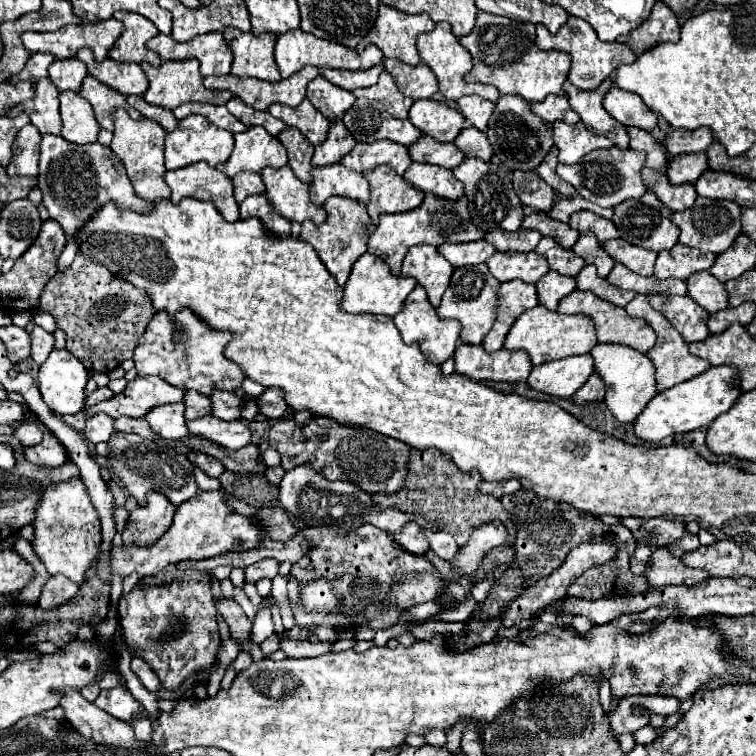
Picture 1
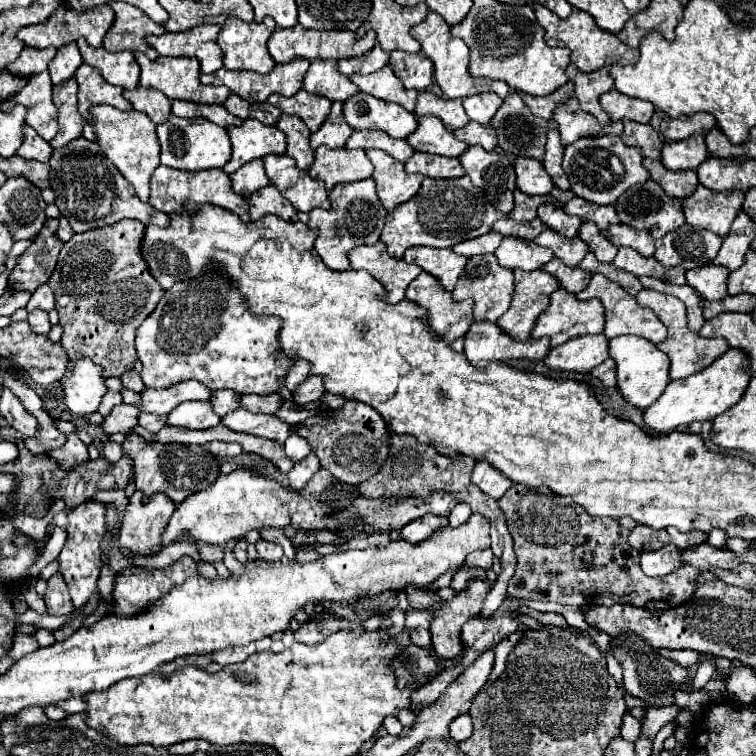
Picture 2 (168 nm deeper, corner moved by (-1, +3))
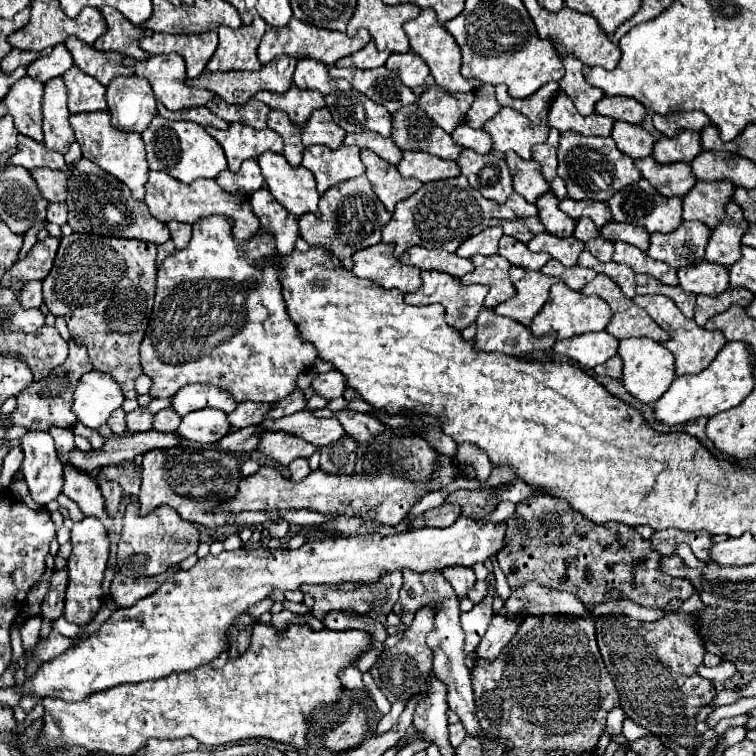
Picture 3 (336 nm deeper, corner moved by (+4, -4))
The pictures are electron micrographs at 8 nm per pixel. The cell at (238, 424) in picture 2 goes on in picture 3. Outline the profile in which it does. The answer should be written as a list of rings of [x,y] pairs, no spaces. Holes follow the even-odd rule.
[[[301,410],[277,420],[263,420],[259,426],[265,432],[287,432],[291,436],[303,438],[317,448],[337,442],[345,434],[337,418],[317,418],[311,414],[311,410]]]

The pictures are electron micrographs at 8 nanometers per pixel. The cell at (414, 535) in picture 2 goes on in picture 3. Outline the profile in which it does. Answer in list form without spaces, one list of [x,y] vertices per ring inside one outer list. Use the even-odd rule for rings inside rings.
[[[443,504],[439,508],[427,510],[421,518],[413,520],[409,528],[419,530],[419,528],[449,528],[459,516],[459,506],[455,504]]]

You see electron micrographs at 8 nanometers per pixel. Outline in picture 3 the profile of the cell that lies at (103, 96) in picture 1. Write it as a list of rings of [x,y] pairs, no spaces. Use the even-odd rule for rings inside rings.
[[[69,68],[63,74],[63,82],[69,92],[69,112],[71,114],[107,110],[105,86],[99,84],[95,78],[87,76],[79,68]]]

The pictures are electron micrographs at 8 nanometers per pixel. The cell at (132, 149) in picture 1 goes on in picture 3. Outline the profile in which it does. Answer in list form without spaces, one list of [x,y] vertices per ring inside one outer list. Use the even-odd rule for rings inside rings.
[[[87,112],[87,114],[73,114],[69,118],[77,142],[81,144],[83,156],[99,164],[103,170],[113,174],[117,180],[129,186],[131,196],[135,200],[143,200],[145,196],[145,182],[147,182],[147,156],[145,156],[145,142],[139,132],[129,132],[121,128],[113,128],[111,124],[111,112]]]

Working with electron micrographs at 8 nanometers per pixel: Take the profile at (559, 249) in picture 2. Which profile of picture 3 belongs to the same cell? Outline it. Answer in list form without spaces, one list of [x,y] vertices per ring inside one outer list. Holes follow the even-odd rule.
[[[547,232],[535,236],[527,244],[527,248],[531,252],[547,252],[547,254],[551,254],[551,258],[559,260],[561,264],[567,264],[567,268],[575,266],[579,254],[583,252],[583,244],[579,240],[575,240],[573,236],[569,236],[569,238],[557,238],[557,236],[547,234]]]

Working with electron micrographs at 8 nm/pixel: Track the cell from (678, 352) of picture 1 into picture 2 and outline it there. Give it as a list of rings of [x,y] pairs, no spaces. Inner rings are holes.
[[[642,289],[638,295],[636,295],[636,301],[642,305],[642,307],[650,307],[658,319],[668,327],[668,337],[658,343],[656,347],[660,351],[664,351],[668,357],[670,357],[670,379],[682,379],[682,377],[690,377],[698,371],[702,371],[704,367],[708,367],[710,363],[714,363],[722,353],[728,351],[728,343],[724,343],[724,339],[706,339],[706,337],[700,337],[696,331],[690,331],[688,329],[688,317],[686,317],[686,305],[672,297],[672,295],[664,295],[664,293],[658,293],[658,291],[652,291],[652,289]]]

